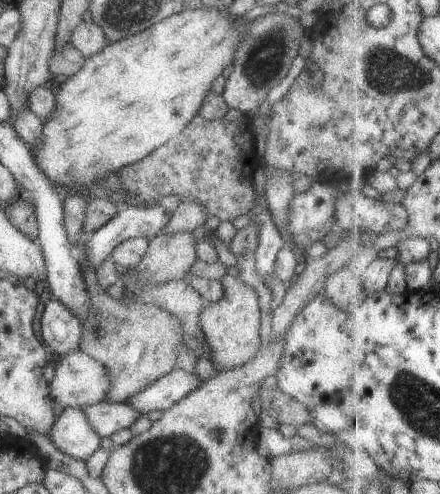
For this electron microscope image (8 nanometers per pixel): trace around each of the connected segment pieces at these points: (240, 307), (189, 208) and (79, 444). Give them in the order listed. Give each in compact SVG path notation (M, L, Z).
M237 275L220 279L222 298L206 303L199 314L199 327L209 348L209 361L217 372L229 371L253 359L260 348L260 310L255 290L239 280Z
M180 201L169 222L159 233L174 234L184 231L191 233L203 225L208 217L206 208L201 204L195 201Z
M70 407L57 412L48 438L60 452L81 461L86 461L99 449L101 440L90 427L82 410Z

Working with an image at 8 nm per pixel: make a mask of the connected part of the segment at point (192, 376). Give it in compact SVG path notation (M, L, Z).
M174 368L172 372L155 380L124 402L132 405L141 415L145 415L150 410L163 412L176 401L182 400L188 393L196 390L203 381L194 372L185 373Z

